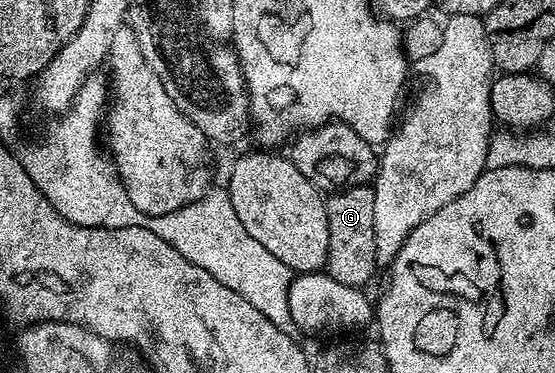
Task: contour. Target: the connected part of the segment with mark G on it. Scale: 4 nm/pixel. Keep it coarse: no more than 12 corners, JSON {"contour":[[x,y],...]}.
{"contour":[[372,187],[326,199],[324,271],[364,289],[379,268]]}

